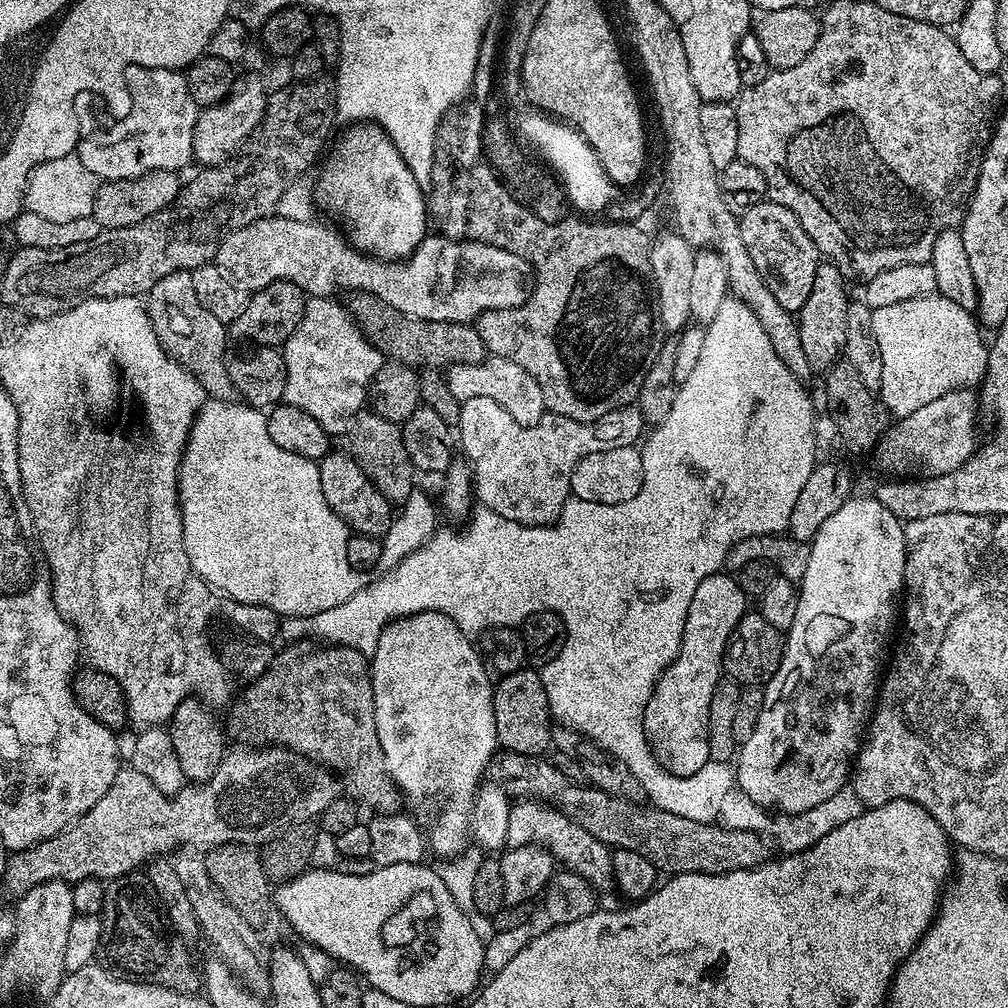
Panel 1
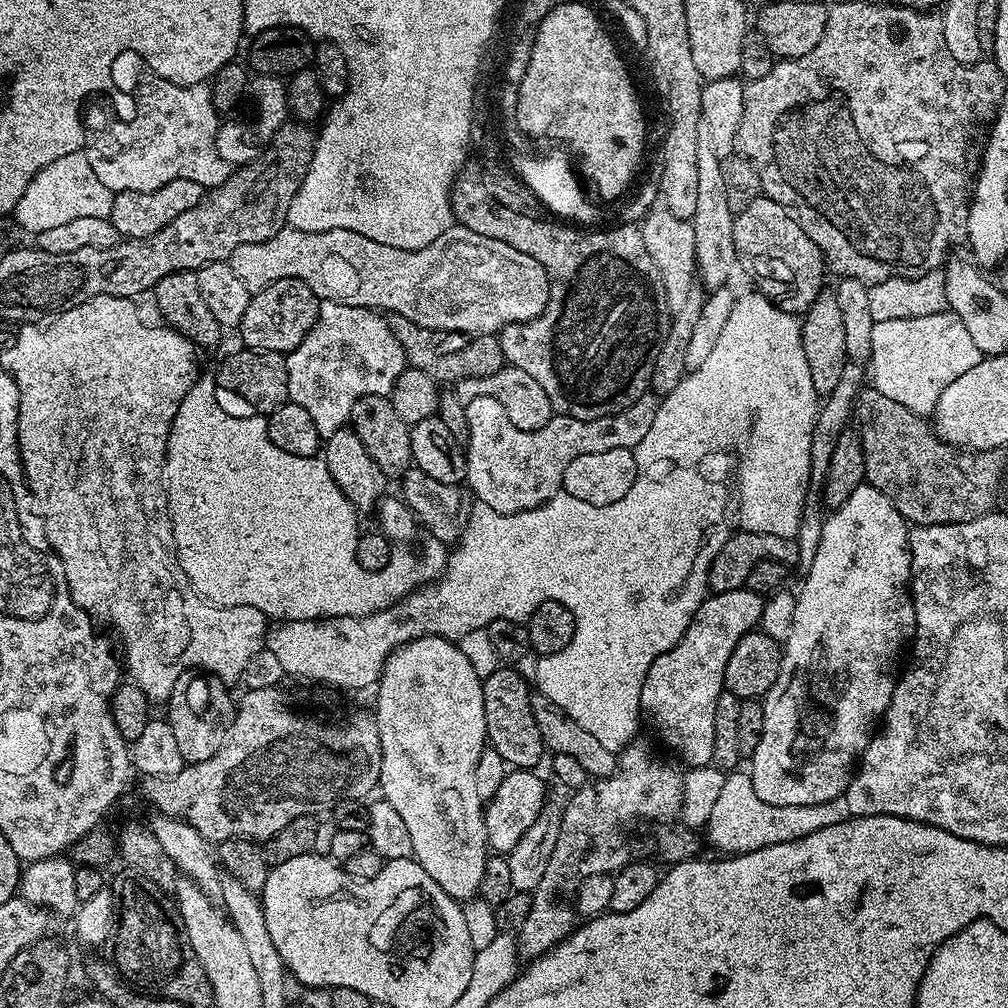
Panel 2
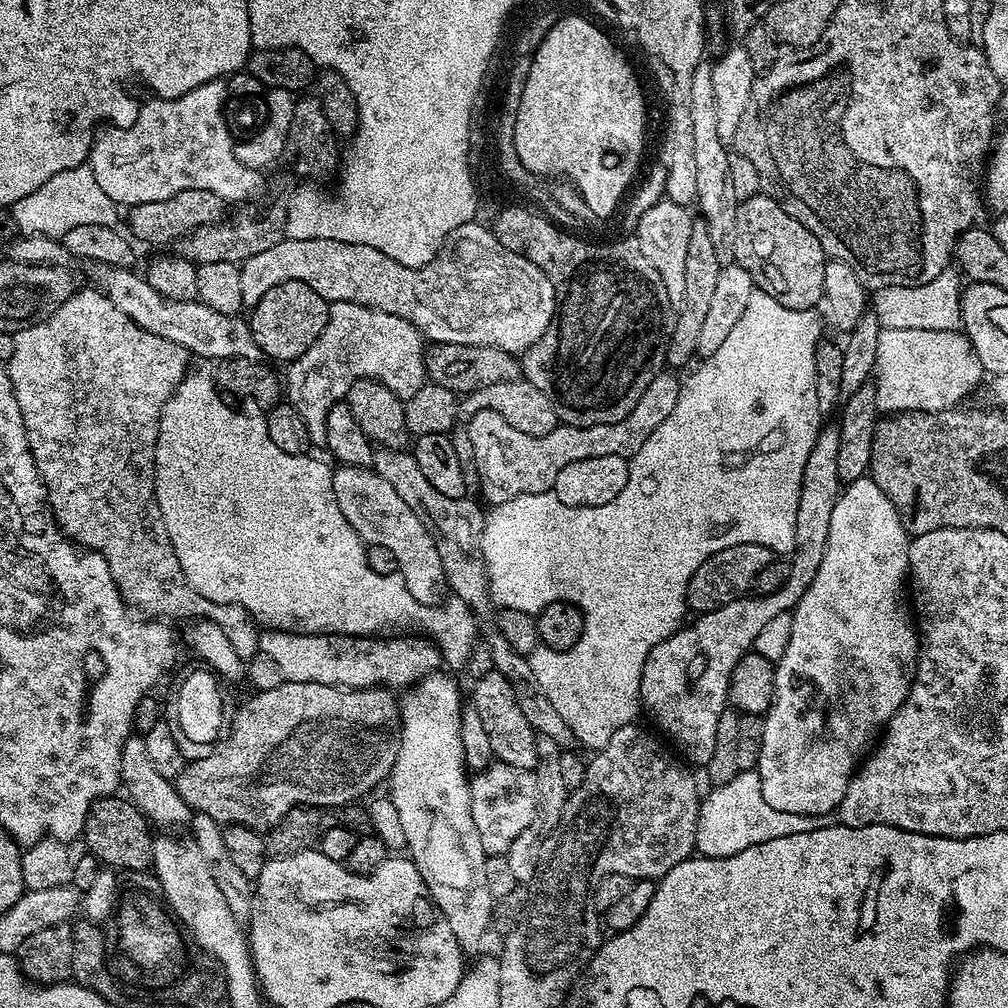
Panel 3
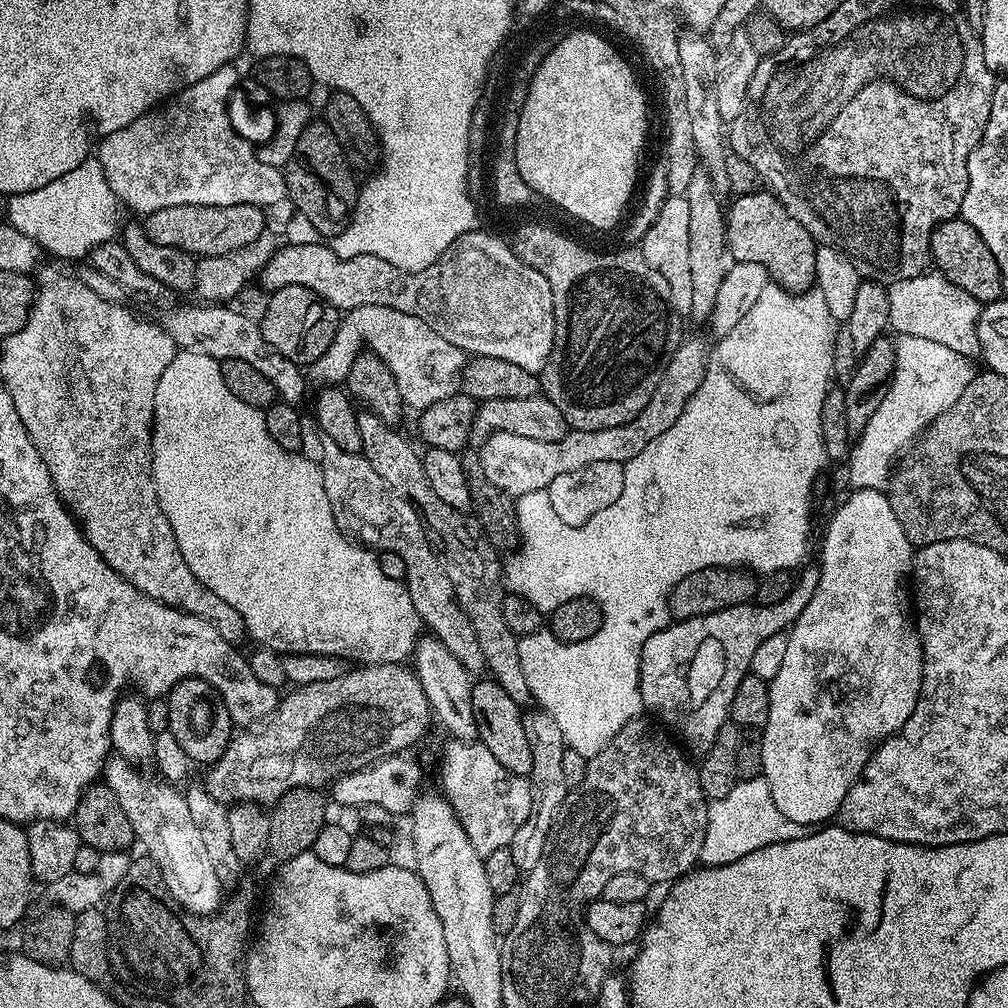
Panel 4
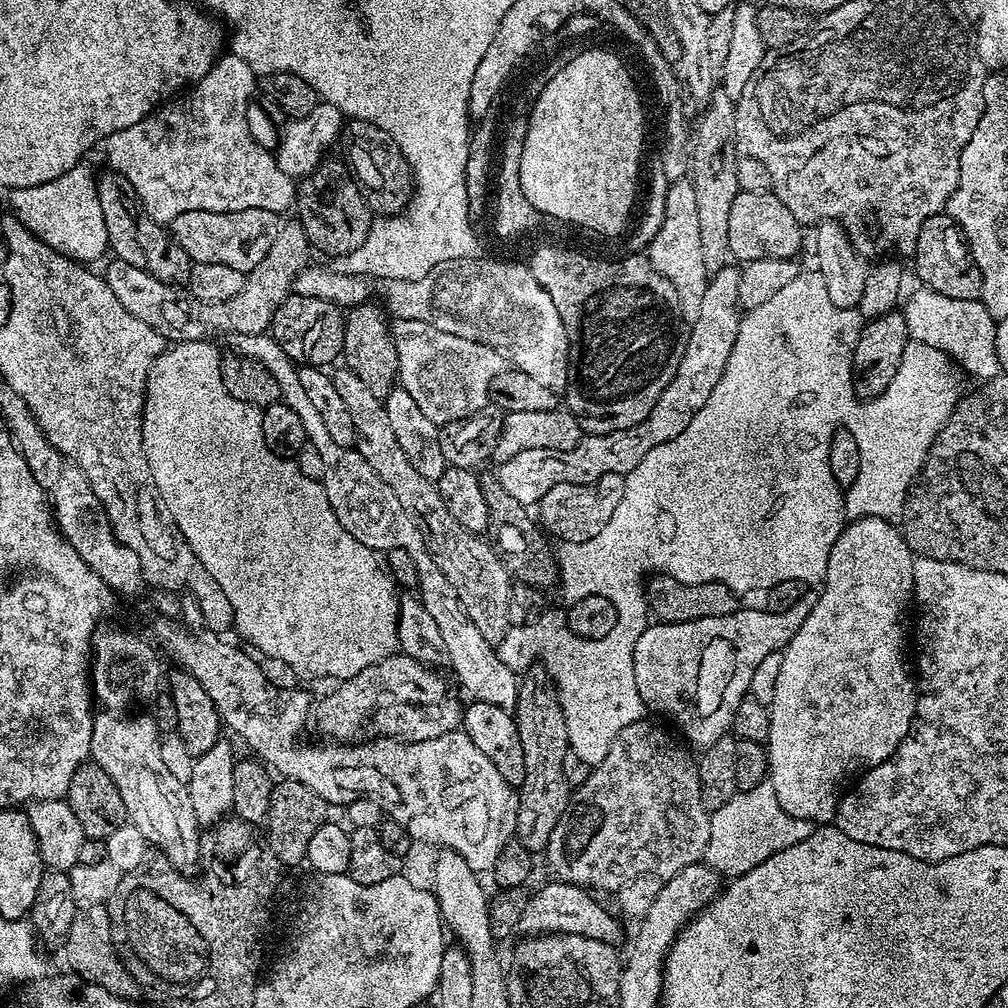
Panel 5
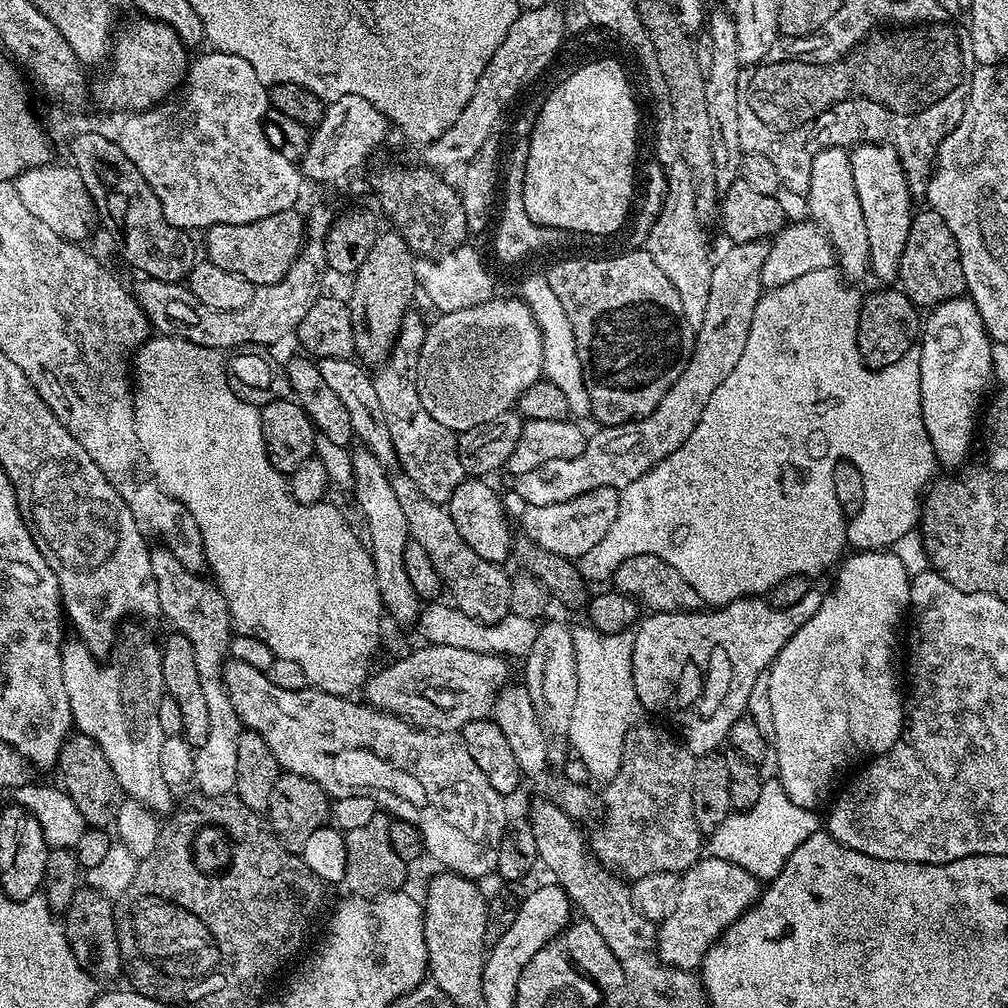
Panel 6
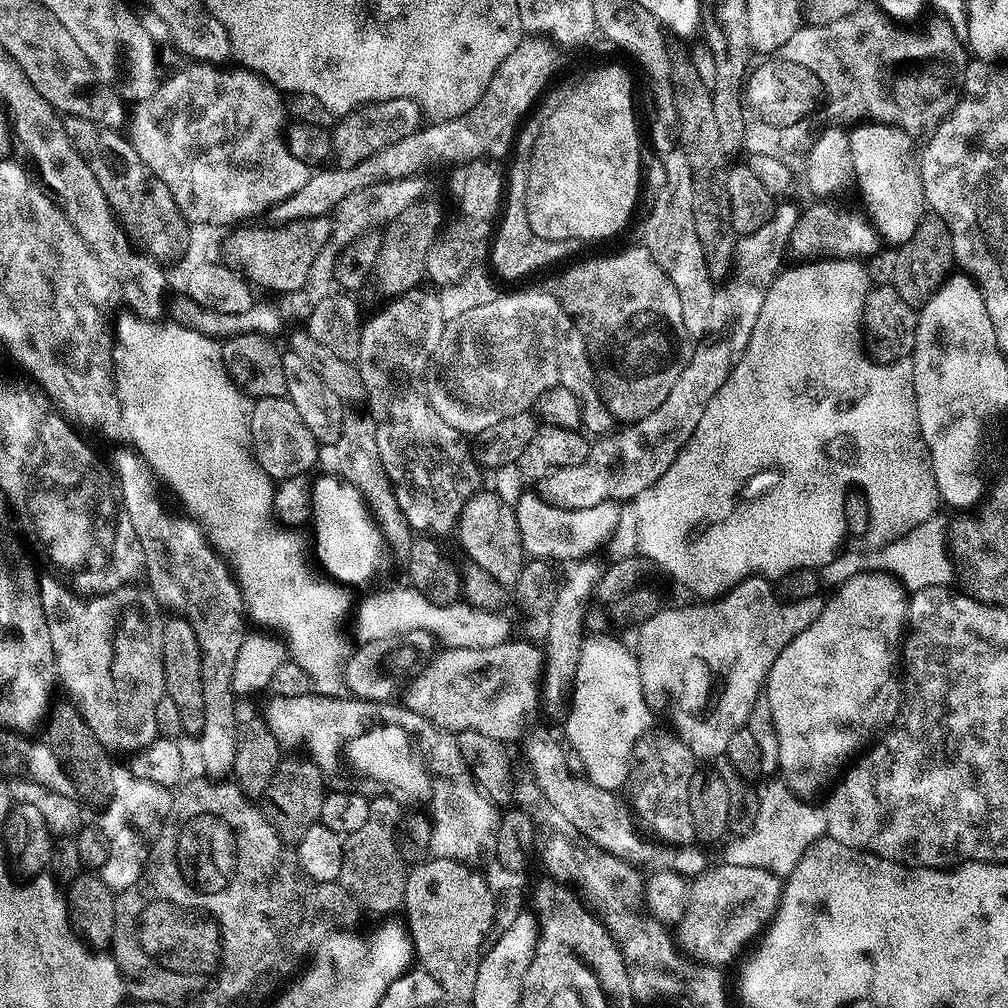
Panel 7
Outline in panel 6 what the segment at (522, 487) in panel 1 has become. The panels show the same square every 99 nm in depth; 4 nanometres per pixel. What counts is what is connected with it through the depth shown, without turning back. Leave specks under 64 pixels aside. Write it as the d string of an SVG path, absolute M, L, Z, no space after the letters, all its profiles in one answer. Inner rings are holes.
M763 240L746 242L745 244L732 244L729 252L724 257L717 259L712 266L710 274L710 299L706 302L706 315L702 318L702 326L695 329L694 343L692 345L692 357L686 362L682 374L678 374L678 382L658 402L658 406L646 418L635 420L629 424L613 424L601 427L588 436L588 444L578 454L578 458L558 458L554 462L546 462L544 466L538 466L538 470L526 470L526 474L515 477L516 492L524 499L525 505L548 506L558 502L566 502L578 498L587 492L593 492L599 488L615 488L623 490L630 486L642 474L646 474L658 462L662 462L682 442L694 434L694 426L702 418L702 410L706 410L706 402L710 402L710 394L726 382L730 370L738 366L738 358L742 358L742 350L746 350L746 338L750 338L750 322L754 322L754 310L758 306L762 295L760 275L762 274L762 262L766 262L768 244Z

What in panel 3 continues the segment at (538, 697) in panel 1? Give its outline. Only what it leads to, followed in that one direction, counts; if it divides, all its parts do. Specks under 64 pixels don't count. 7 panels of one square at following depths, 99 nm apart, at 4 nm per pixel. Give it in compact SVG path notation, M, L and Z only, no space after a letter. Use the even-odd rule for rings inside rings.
M488 670L485 676L476 680L472 688L470 707L478 714L482 726L490 737L490 750L499 763L509 764L515 768L535 769L538 762L538 733L526 722L522 710L518 707L518 698L514 698L514 686L510 686L508 679L495 670Z

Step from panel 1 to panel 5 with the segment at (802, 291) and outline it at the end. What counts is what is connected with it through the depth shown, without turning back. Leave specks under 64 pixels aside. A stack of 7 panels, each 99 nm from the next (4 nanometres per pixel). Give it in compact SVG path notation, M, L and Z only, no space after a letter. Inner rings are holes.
M771 190L767 192L739 192L730 206L730 250L732 260L790 260L797 254L804 240L805 229L782 206Z

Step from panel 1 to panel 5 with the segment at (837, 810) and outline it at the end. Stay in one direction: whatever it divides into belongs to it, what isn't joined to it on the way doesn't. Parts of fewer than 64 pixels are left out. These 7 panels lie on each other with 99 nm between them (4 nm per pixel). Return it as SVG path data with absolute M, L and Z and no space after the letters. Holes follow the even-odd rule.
M765 778L761 784L745 792L737 791L736 795L710 816L710 842L706 846L704 860L708 867L719 872L721 877L735 878L754 870L766 858L810 838L814 825L810 820L794 818L778 806L772 781Z

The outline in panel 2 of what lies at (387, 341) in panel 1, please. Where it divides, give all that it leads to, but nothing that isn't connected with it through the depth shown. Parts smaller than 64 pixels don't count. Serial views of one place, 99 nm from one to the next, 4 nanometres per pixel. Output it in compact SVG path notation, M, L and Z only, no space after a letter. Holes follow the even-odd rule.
M389 315L387 317L394 338L404 351L405 361L411 367L430 374L441 385L452 386L462 378L486 378L486 374L498 374L506 366L499 339L492 334L469 334L467 332L447 332L430 330L410 322L410 318Z

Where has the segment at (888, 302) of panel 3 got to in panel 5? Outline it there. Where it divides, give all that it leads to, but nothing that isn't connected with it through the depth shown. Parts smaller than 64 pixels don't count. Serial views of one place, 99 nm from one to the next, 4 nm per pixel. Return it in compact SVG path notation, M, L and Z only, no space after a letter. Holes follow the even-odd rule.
M923 286L917 287L909 297L905 297L902 304L902 311L906 318L907 332L909 339L915 343L922 343L934 346L946 353L955 363L960 365L972 376L978 378L977 381L983 382L992 377L1001 375L1002 369L1000 359L996 354L996 320L986 306L976 299L954 299L946 295L938 294L932 288Z

